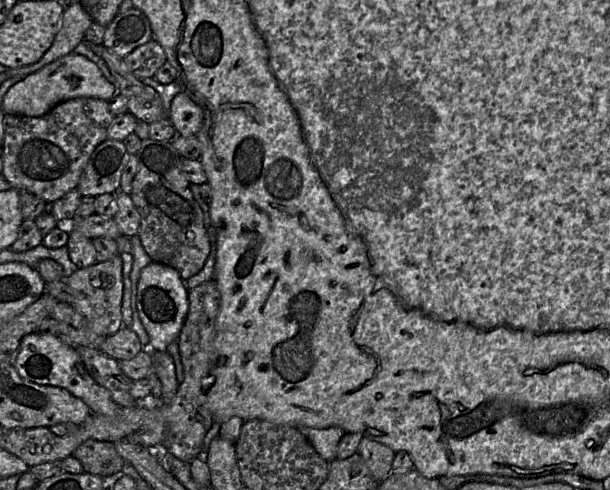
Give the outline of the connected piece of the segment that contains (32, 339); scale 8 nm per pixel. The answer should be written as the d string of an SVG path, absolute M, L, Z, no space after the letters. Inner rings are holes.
M30 333L21 342L15 361L19 375L33 383L51 385L68 390L73 396L80 398L94 414L113 415L119 406L108 389L100 386L88 373L85 364L68 341L59 337L41 333Z

